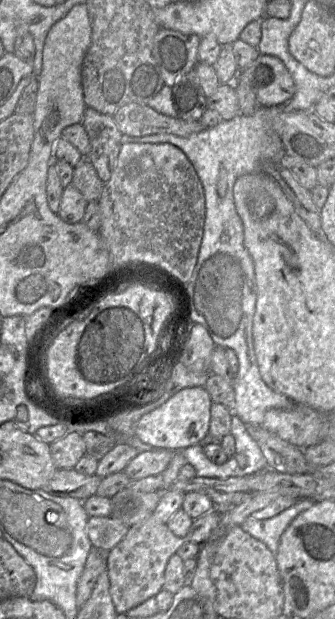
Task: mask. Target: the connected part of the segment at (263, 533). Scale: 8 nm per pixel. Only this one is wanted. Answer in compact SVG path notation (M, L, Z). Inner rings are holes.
M301 499L272 518L248 518L240 527L243 531L263 542L273 554L276 554L283 532L300 513L312 507L315 502L318 501Z

